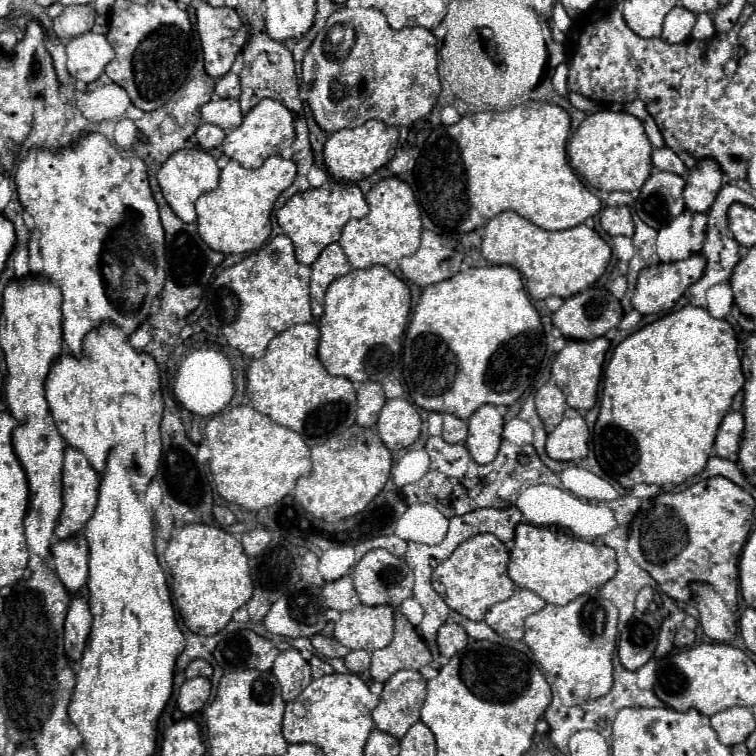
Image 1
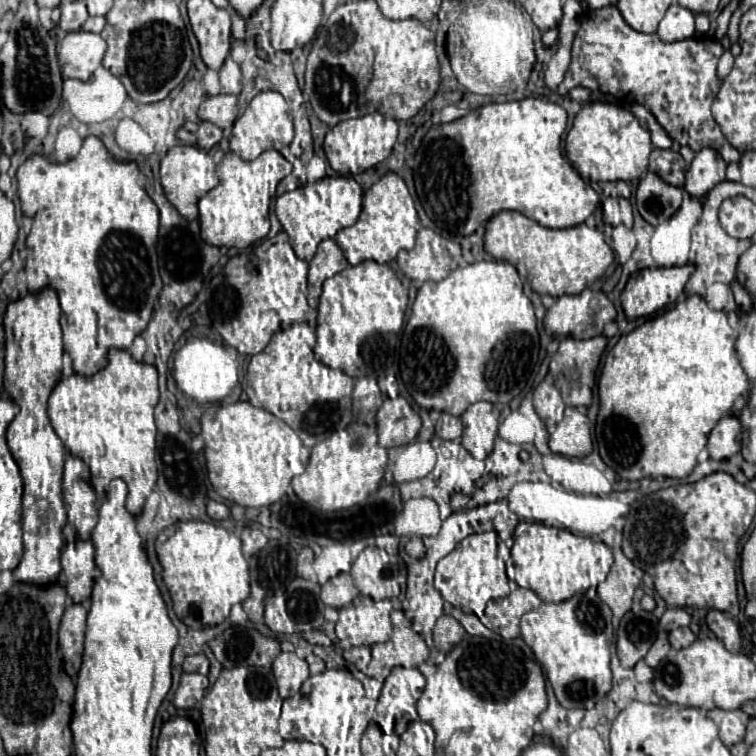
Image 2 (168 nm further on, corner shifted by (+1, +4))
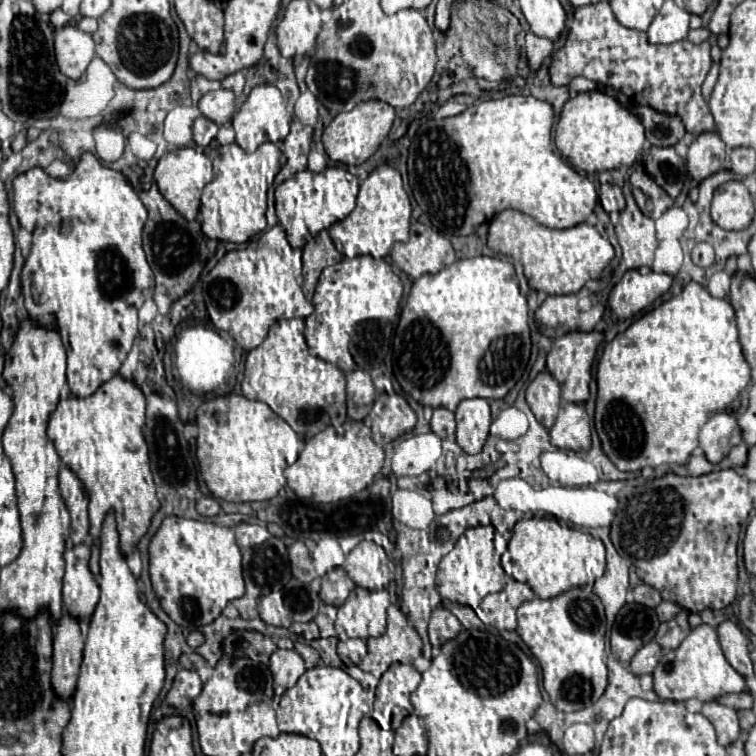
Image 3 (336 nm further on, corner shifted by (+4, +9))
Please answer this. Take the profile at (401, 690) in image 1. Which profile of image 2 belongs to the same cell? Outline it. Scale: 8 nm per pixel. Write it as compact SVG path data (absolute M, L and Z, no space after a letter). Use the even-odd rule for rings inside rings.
M396 666L384 682L376 704L374 722L386 734L402 734L410 722L418 720L416 700L422 696L426 678L416 668Z

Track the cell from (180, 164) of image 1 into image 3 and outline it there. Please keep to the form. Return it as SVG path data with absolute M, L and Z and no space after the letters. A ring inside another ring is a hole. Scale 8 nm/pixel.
M181 147L175 149L167 155L163 155L157 163L155 169L155 181L161 191L161 195L175 207L177 213L181 213L187 221L193 221L199 213L199 199L203 187L213 179L213 169L211 169L211 159L195 147Z

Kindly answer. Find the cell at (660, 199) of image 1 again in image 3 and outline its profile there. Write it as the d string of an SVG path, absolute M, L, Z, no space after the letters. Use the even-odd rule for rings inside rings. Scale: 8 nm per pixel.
M637 167L631 173L629 181L631 181L633 197L639 209L647 213L647 217L659 219L673 205L671 197L667 197L667 193L663 193L663 189L659 189L659 185L655 185L655 181L651 181L651 177L641 167Z

